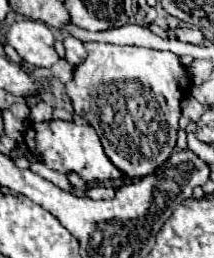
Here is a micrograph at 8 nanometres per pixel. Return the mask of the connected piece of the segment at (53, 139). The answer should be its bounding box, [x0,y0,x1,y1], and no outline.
[25,119,123,181]

